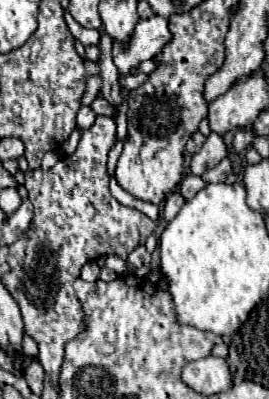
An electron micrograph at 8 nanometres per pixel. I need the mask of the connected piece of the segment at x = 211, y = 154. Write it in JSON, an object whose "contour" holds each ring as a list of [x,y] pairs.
{"contour":[[[210,133],[208,139],[206,139],[206,143],[202,145],[202,149],[192,155],[190,169],[192,169],[194,175],[202,175],[210,167],[216,167],[224,157],[226,157],[224,139],[218,133]]]}

